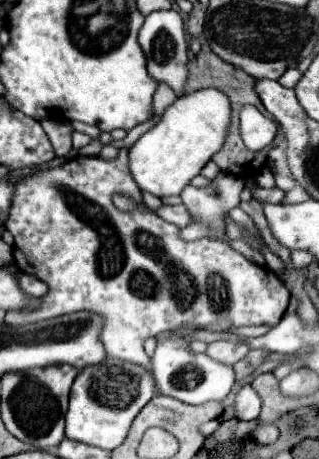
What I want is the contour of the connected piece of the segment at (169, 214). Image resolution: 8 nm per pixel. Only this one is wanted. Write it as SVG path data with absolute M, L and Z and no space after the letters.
M183 204L179 206L161 206L157 210L153 210L157 216L161 216L163 220L171 222L171 224L177 224L179 228L185 228L189 222L191 222L191 216L187 212L187 208Z

